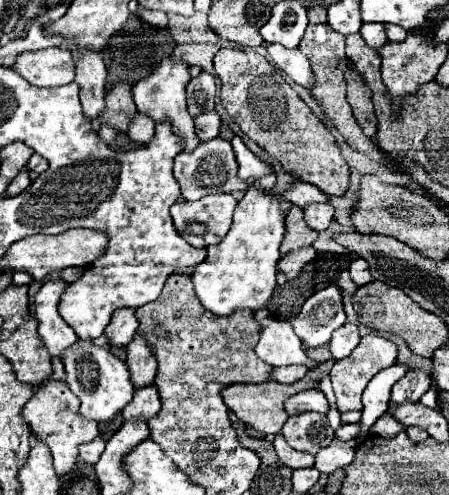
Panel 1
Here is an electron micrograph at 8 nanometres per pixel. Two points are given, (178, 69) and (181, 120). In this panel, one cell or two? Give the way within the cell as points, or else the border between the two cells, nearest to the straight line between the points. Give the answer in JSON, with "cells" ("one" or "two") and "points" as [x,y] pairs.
{"cells":"one","points":[[171,95]]}

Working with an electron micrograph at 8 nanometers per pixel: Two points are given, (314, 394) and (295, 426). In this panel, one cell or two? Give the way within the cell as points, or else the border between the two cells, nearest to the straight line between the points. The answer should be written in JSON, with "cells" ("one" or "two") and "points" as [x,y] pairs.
{"cells":"two","points":[[289,415],[298,415],[310,411],[323,414],[326,417]]}

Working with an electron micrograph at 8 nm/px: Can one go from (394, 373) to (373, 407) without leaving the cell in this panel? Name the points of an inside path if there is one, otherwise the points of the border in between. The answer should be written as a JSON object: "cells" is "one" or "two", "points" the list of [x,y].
{"cells":"one","points":[[375,402]]}

